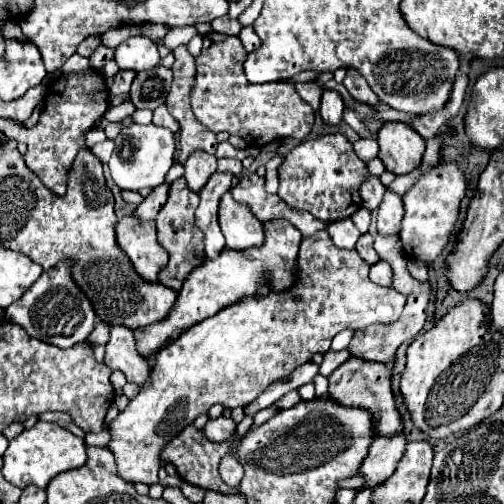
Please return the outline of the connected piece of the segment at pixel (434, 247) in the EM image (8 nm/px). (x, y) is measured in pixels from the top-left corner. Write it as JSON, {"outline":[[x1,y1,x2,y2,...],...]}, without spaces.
{"outline":[[441,163,419,177,415,187,403,197,405,217,399,233,403,251,409,257,421,259,425,263,433,263,435,257,449,245,449,235,459,217,459,203,465,195,465,179,463,171,455,163]]}

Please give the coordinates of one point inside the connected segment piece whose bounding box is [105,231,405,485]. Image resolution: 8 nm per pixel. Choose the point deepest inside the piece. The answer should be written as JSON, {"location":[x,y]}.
{"location":[230,358]}

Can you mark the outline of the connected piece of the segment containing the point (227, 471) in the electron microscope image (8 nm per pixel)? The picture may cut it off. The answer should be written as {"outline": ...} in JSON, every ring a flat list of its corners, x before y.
{"outline":[[227,455,219,465,219,473,227,485,237,485,243,477,243,467,239,467,239,461,233,455]]}

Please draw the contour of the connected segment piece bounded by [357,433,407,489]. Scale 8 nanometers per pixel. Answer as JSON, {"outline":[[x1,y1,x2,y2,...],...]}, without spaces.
{"outline":[[403,433,395,435,395,439,373,439,369,447,369,455,361,463,357,475,363,477,365,489,373,489,383,483,397,467,403,457,407,439]]}

